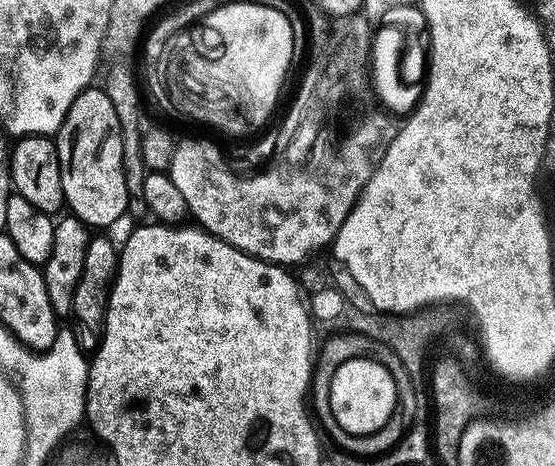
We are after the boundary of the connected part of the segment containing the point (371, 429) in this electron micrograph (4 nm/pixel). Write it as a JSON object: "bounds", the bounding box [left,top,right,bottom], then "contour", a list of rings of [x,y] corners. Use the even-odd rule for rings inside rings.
{"bounds":[327,358,397,435],"contour":[[[372,358],[351,359],[340,364],[335,369],[327,400],[329,414],[335,417],[337,426],[357,435],[375,433],[384,425],[389,410],[396,408],[397,401],[396,385],[391,373],[383,365],[374,363]]]}

